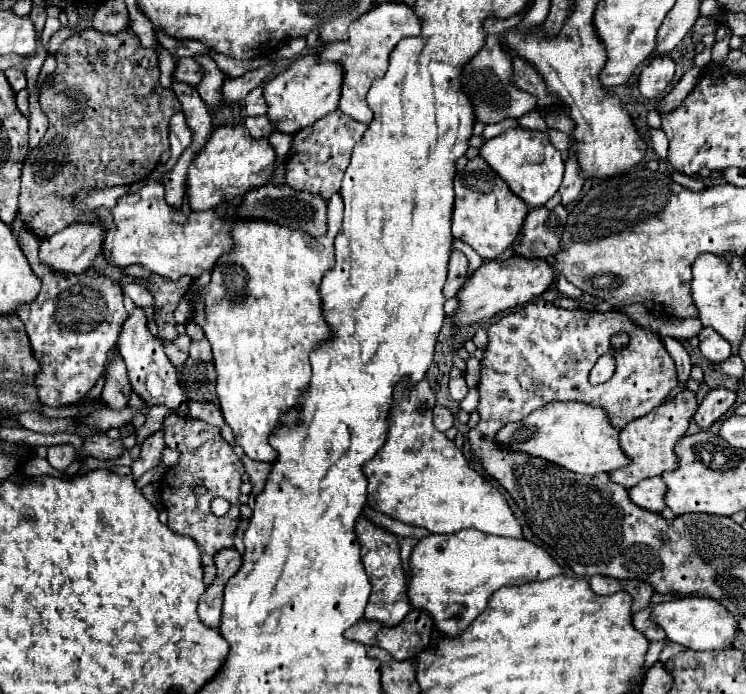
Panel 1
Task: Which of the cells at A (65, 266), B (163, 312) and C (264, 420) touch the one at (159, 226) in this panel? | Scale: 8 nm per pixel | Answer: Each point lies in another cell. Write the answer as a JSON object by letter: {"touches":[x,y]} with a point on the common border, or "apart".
{"A":{"touches":[103,235]},"B":{"touches":[173,278]},"C":{"touches":[230,249]}}

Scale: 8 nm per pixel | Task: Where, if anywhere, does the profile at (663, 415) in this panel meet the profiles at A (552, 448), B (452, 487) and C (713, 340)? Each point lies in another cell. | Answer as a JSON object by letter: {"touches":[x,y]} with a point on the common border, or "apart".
{"A":{"touches":[622,452]},"B":"apart","C":"apart"}

